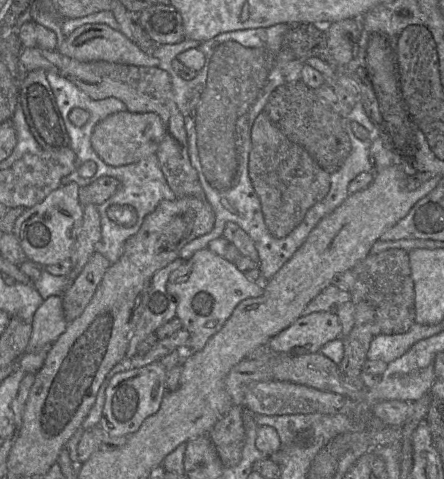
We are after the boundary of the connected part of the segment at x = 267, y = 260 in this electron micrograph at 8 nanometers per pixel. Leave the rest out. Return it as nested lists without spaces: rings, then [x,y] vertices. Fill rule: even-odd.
[[[280,23],[266,28],[222,33],[205,42],[185,39],[175,44],[157,45],[151,53],[160,61],[158,68],[170,75],[174,100],[184,118],[190,160],[216,218],[213,229],[186,244],[178,259],[188,260],[198,250],[208,248],[209,242],[221,237],[226,223],[231,221],[239,225],[254,242],[260,258],[262,284],[271,279],[293,256],[318,222],[347,199],[350,182],[360,173],[372,171],[371,140],[358,139],[351,124],[343,119],[343,127],[350,137],[352,149],[344,165],[331,174],[329,192],[307,211],[301,223],[287,236],[277,238],[269,231],[260,198],[249,175],[251,129],[257,116],[264,111],[271,93],[287,83],[282,69],[288,62],[295,60],[295,56],[284,45],[284,36],[291,28],[291,25]],[[192,48],[202,51],[205,64],[194,79],[186,81],[174,70],[172,61],[180,53]]]

